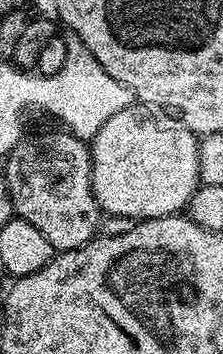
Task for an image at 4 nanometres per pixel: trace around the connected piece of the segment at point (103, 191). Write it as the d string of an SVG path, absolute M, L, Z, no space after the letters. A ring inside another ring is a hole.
M134 102L119 110L119 114L107 118L107 122L103 122L103 126L93 135L91 151L93 193L98 206L102 213L126 216L129 222L178 215L202 183L201 150L197 133L175 117L152 108L149 104Z

